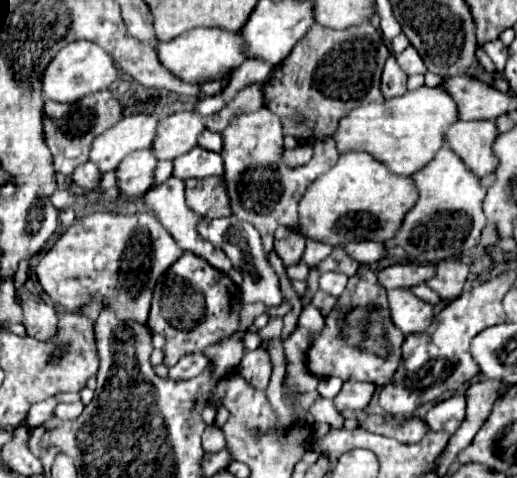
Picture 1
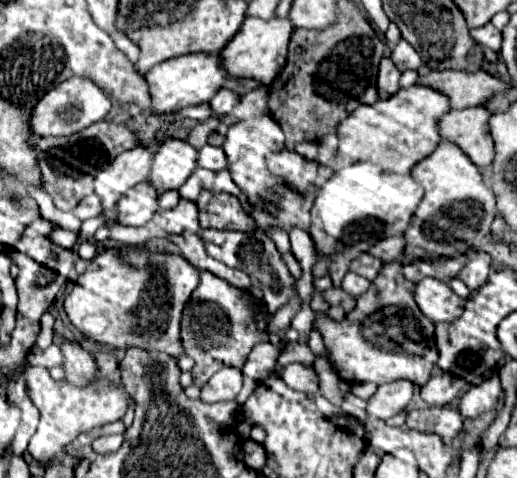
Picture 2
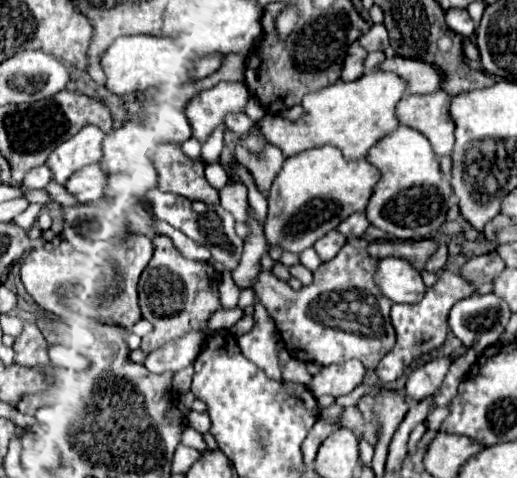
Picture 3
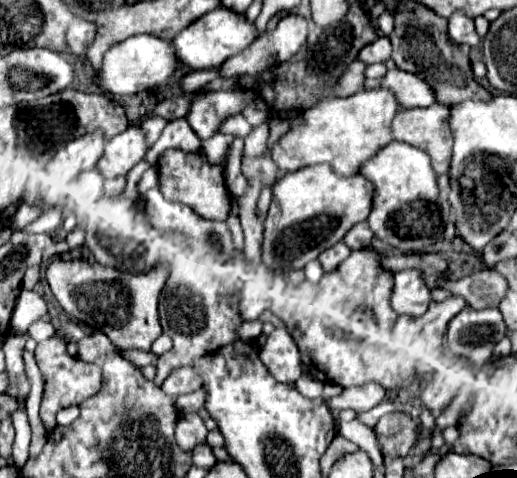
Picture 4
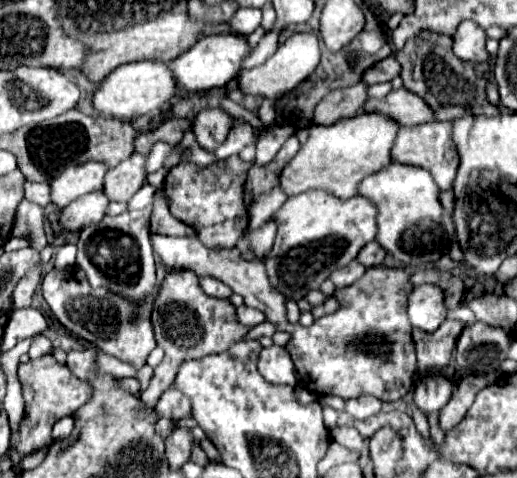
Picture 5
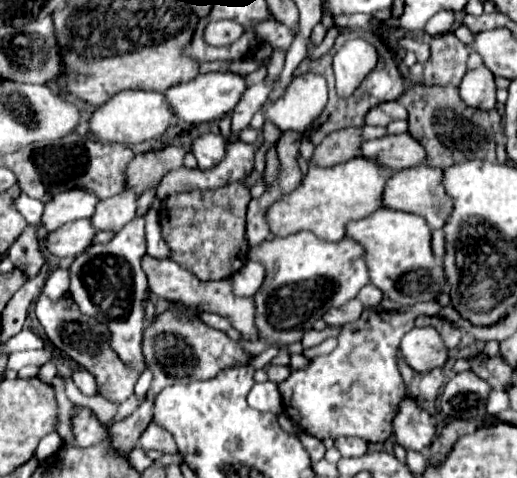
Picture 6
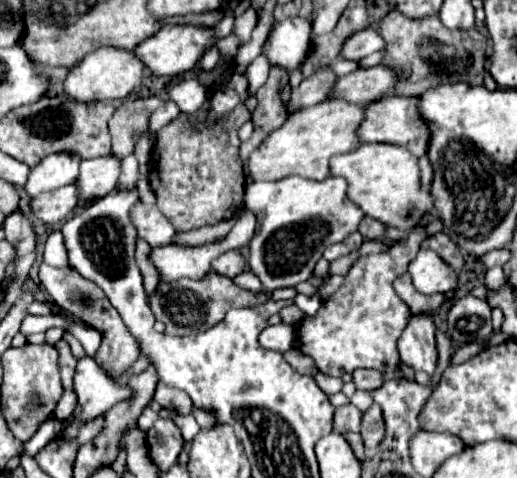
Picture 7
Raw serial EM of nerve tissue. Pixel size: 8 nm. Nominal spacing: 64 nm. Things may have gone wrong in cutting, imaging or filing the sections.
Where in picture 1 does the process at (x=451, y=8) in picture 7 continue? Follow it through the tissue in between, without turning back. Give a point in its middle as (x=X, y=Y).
(x=498, y=50)

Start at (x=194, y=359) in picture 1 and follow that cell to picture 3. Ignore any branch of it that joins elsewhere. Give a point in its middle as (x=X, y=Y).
(x=175, y=357)

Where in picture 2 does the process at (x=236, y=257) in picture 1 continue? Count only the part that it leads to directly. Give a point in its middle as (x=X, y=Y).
(x=257, y=254)

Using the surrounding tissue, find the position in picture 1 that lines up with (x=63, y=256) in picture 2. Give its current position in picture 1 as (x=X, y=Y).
(x=46, y=217)

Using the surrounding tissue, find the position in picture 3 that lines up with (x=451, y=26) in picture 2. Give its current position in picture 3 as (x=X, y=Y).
(x=426, y=10)

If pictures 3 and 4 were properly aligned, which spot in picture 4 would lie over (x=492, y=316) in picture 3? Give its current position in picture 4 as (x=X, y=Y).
(x=494, y=331)

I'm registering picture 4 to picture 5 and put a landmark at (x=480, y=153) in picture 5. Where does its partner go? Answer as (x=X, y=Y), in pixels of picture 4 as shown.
(x=470, y=135)

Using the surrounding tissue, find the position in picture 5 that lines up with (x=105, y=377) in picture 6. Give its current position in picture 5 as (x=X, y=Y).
(x=116, y=353)

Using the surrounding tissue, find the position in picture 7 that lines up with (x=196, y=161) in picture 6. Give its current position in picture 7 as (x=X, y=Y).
(x=182, y=111)

